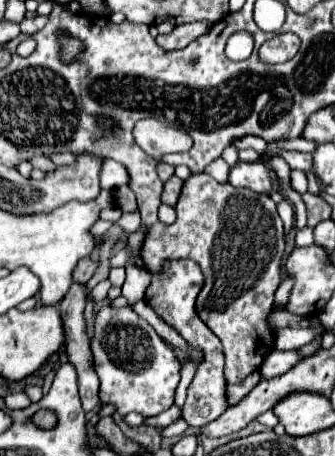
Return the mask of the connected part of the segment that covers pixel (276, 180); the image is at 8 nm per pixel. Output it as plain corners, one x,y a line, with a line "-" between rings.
272,158
264,164
264,160
258,162
240,162
230,170
228,182
238,188
250,188
254,192
270,192
280,190
288,196
288,200
294,206
294,228
302,230
306,226
306,206
302,196
292,190
290,186
290,166
282,158

